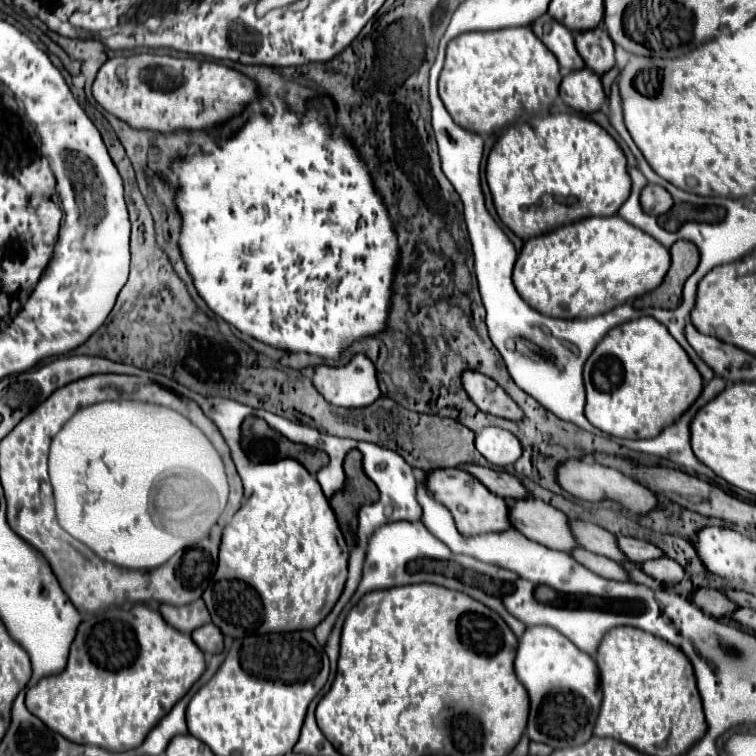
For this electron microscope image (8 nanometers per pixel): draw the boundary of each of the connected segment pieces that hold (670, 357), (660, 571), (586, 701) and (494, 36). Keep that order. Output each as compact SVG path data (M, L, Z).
M652 316L612 328L584 364L586 418L598 430L642 440L674 424L700 396L704 380L676 340Z
M666 556L644 562L642 570L648 576L652 576L652 578L664 582L664 584L680 584L686 578L686 572L682 570L682 566L674 560L670 560L670 558L666 558Z
M526 628L524 636L520 638L514 668L518 680L524 684L530 696L530 720L526 730L530 740L548 744L554 750L580 746L590 740L602 702L595 658L574 648L574 644L554 628Z
M502 28L490 32L466 32L450 40L446 48L446 62L438 78L438 92L456 124L476 134L490 134L514 124L522 112L546 112L558 96L560 80L562 76L558 72L556 58L552 58L552 52L532 34L530 28Z

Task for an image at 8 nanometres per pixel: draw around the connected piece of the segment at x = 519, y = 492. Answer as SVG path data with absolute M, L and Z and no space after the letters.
M464 464L462 466L468 474L472 474L478 482L482 482L492 494L504 498L504 500L516 500L516 498L524 498L528 496L526 488L520 484L520 480L512 474L506 472L496 472L492 468L484 468L478 464Z

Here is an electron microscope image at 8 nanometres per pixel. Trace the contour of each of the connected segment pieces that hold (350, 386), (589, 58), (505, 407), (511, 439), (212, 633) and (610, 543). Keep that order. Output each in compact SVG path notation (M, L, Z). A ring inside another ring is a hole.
M354 354L350 362L346 362L344 366L328 366L328 364L314 366L312 384L324 396L326 402L342 408L364 408L382 396L376 382L376 370L364 354Z
M592 28L574 34L576 48L586 62L586 68L602 76L614 66L614 44L602 28Z
M464 370L462 386L464 386L466 394L470 396L470 400L482 412L488 412L488 414L494 414L500 418L508 418L508 420L522 418L522 410L516 406L516 402L512 402L512 398L508 398L508 394L504 390L500 390L500 386L492 378L488 378L480 372Z
M484 428L476 436L476 450L494 466L514 464L522 456L522 446L518 438L504 428Z
M206 624L206 626L196 628L192 632L192 640L208 656L210 654L218 654L218 652L224 650L224 636L222 636L220 628L214 626L214 624Z
M570 520L568 522L570 528L572 528L572 536L574 540L588 552L594 552L594 554L600 554L600 556L606 556L610 560L626 560L624 554L620 556L620 550L616 550L616 536L610 534L608 530L596 526L596 524L590 524L590 522L584 522L584 520Z

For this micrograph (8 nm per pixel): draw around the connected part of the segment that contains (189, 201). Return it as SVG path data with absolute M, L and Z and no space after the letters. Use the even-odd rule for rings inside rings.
M284 110L284 112L272 114L270 118L258 116L248 124L244 124L244 128L222 146L206 144L206 150L196 146L182 160L178 160L174 168L180 178L180 192L176 196L176 204L184 220L178 244L180 244L186 268L194 278L194 286L198 294L220 318L236 326L240 332L254 336L256 340L270 344L274 348L282 348L290 352L312 352L324 358L336 358L340 350L350 346L354 340L362 336L378 334L384 328L384 322L388 318L388 306L390 306L388 298L392 294L394 268L398 262L398 244L396 244L394 224L388 218L388 212L382 204L380 194L372 186L370 174L360 154L344 136L334 136L328 122L322 120L316 112L310 112L308 116L302 116L302 114L292 116Z

